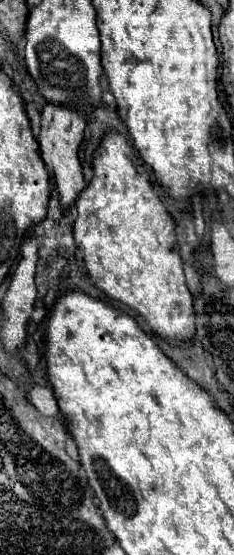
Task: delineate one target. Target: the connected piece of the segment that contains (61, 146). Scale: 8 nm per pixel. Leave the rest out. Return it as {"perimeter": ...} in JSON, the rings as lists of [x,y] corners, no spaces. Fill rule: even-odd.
{"perimeter":[[[46,103],[44,105],[42,129],[38,135],[38,143],[40,143],[42,159],[44,159],[46,167],[50,169],[50,175],[58,187],[62,207],[72,205],[74,197],[86,187],[86,181],[82,175],[82,165],[78,159],[78,147],[84,137],[84,129],[86,129],[86,117],[78,111],[74,111],[74,107],[62,107],[60,103]]]}

